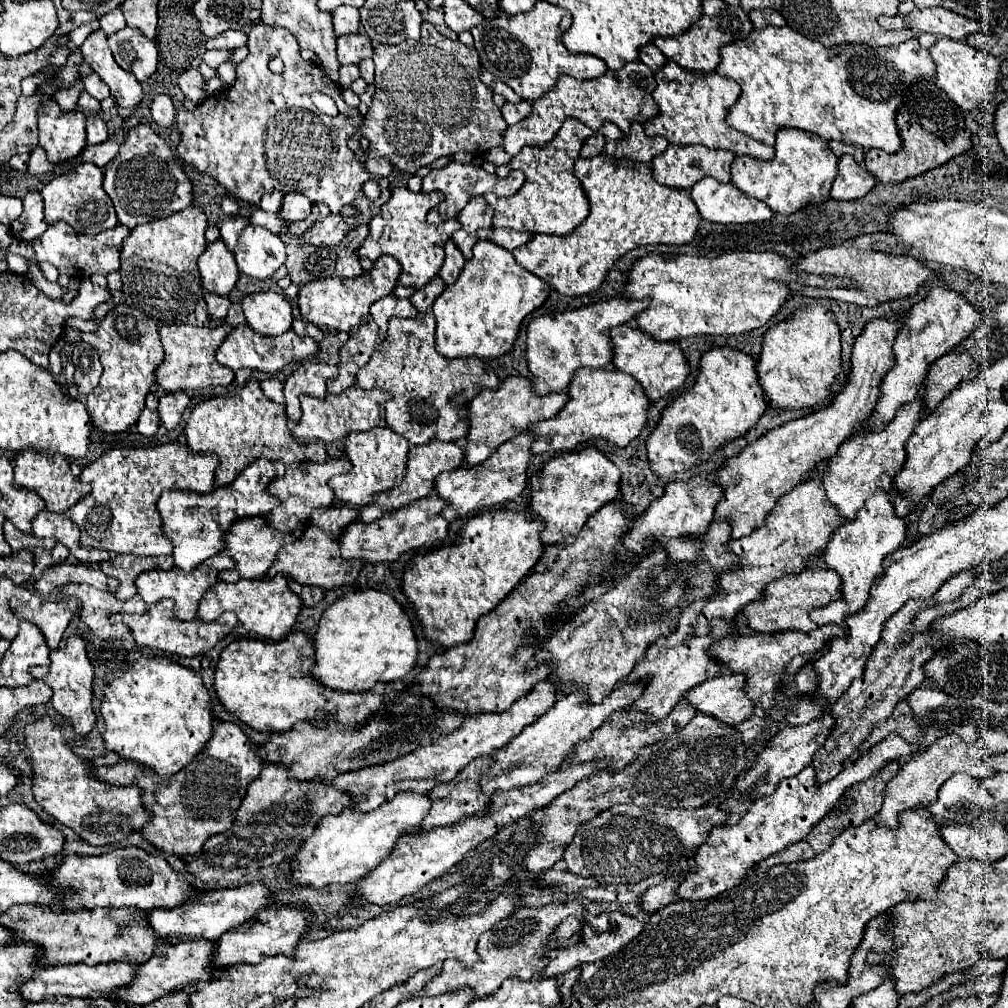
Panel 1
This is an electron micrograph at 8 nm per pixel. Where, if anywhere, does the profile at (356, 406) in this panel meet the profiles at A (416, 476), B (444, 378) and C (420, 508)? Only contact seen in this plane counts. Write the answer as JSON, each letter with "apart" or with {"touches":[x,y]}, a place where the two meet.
{"A":"apart","B":{"touches":[371,389]},"C":"apart"}

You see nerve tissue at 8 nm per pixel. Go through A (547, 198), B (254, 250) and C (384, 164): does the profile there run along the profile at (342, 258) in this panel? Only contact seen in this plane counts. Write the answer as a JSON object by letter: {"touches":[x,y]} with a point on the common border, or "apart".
{"A":"apart","B":{"touches":[285,248]},"C":"apart"}

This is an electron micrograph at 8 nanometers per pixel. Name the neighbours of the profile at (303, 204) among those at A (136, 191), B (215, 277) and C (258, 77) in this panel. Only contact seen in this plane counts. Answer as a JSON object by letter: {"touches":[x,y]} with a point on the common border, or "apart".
{"A":"apart","B":"apart","C":{"touches":[300,194]}}

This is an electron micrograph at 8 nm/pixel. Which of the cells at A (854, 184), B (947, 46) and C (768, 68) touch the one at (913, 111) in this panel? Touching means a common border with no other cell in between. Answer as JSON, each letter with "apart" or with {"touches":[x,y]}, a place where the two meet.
{"A":{"touches":[869,171]},"B":{"touches":[948,95]},"C":{"touches":[894,119]}}

